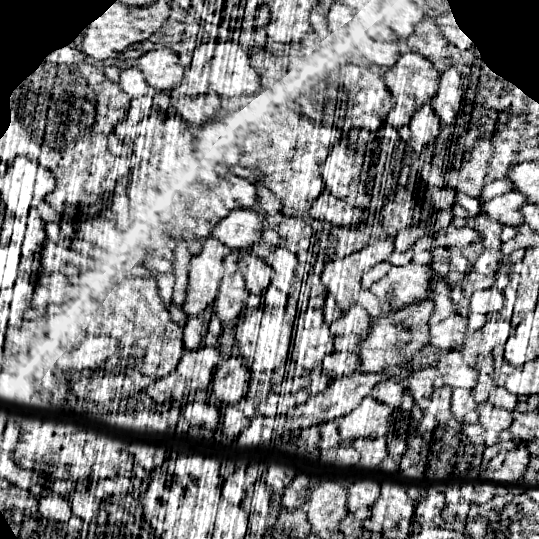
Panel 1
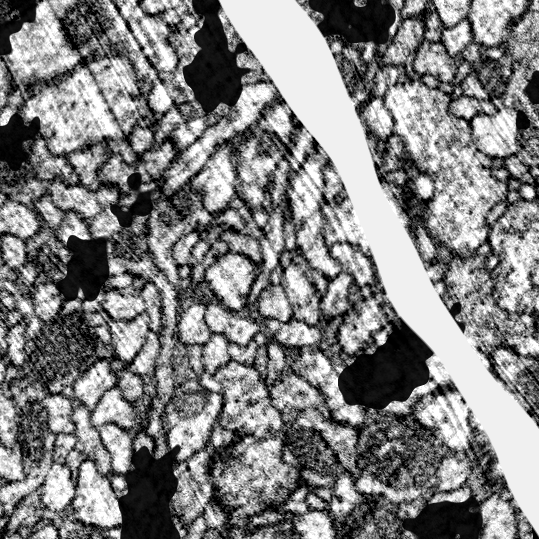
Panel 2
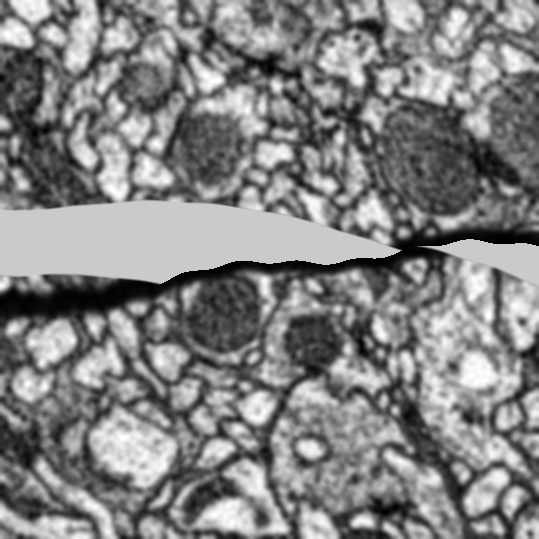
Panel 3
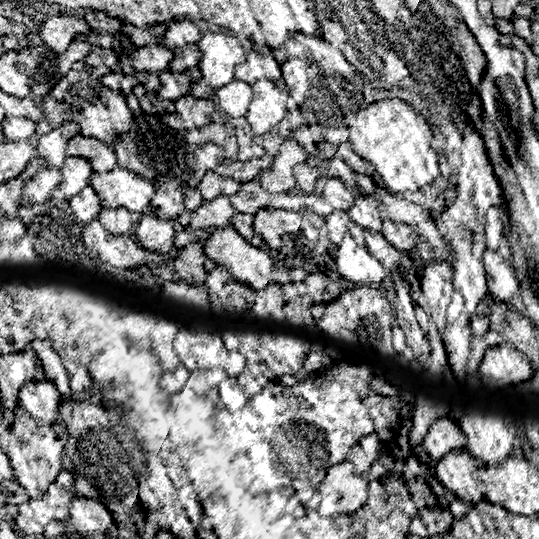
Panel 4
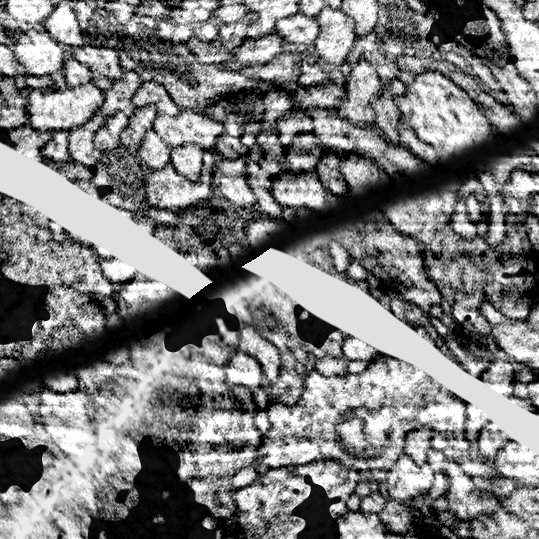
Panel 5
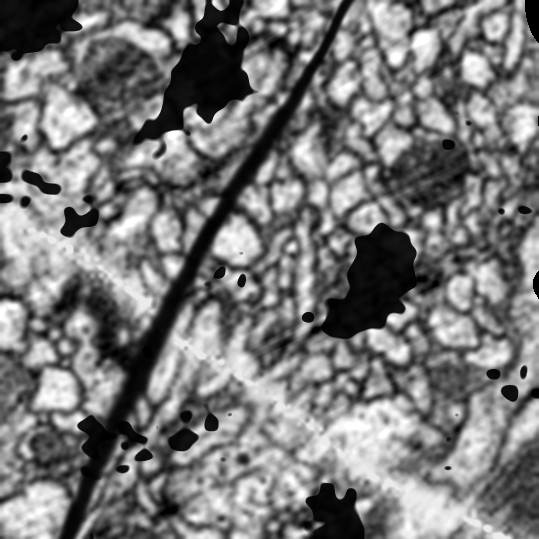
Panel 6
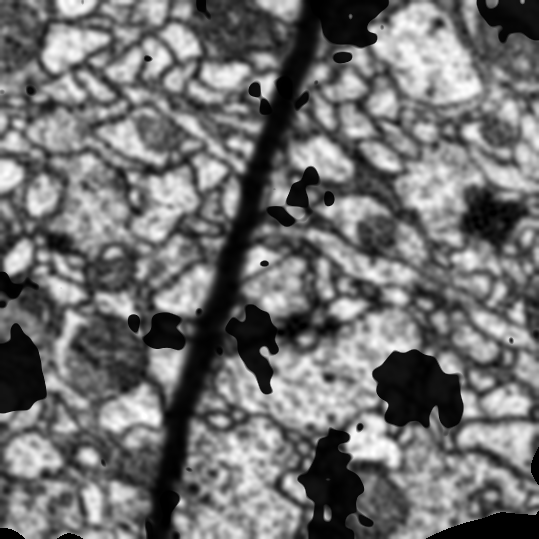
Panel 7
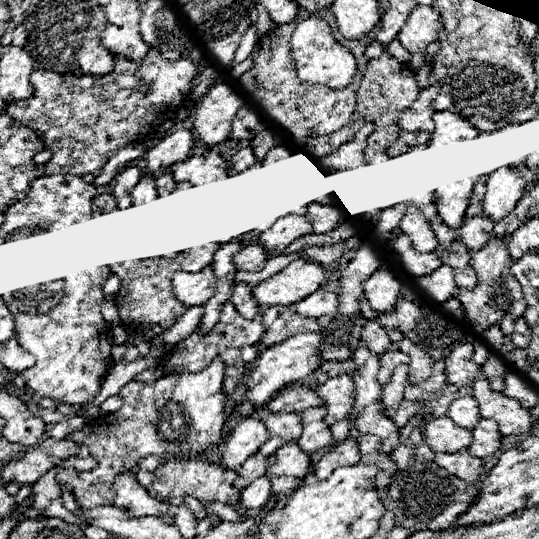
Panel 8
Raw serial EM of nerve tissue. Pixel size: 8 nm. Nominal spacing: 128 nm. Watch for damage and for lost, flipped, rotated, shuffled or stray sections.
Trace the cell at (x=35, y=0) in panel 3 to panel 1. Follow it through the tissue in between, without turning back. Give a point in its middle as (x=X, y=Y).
(x=533, y=378)

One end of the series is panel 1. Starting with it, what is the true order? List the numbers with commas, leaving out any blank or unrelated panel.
1, 6, 2, 7, 8, 4, 5, 3

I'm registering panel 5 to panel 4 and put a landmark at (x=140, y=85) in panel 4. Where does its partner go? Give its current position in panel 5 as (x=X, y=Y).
(x=196, y=34)

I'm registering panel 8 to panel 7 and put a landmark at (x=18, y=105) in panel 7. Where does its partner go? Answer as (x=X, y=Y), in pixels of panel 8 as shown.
(x=417, y=70)

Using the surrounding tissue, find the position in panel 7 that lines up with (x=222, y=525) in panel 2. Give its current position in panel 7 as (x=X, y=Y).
(x=43, y=175)

